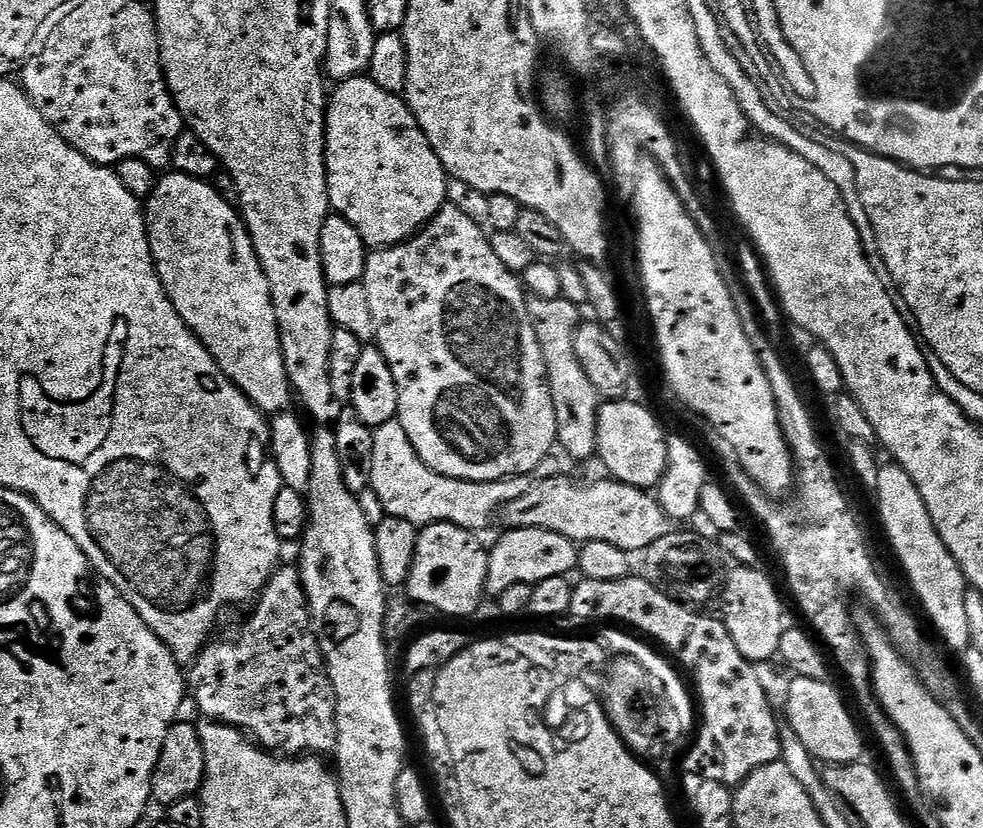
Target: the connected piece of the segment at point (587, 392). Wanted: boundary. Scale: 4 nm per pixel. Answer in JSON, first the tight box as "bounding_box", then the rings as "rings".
{"bounding_box":[527,297,602,460],"rings":[[[527,297],[530,322],[534,326],[534,334],[538,338],[538,346],[542,350],[542,358],[548,375],[550,398],[554,402],[556,415],[556,438],[559,447],[565,448],[576,460],[588,460],[597,455],[596,439],[598,438],[598,410],[602,403],[600,391],[590,382],[586,370],[582,370],[582,362],[578,362],[578,354],[574,352],[576,329],[582,323],[581,305],[558,298]]]}

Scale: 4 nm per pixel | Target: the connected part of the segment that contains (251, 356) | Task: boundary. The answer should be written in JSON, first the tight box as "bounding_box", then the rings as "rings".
{"bounding_box":[146,170,312,493],"rings":[[[175,170],[169,171],[167,174],[161,175],[156,182],[156,188],[152,191],[152,195],[146,201],[146,219],[148,221],[148,241],[150,242],[150,250],[154,258],[154,266],[156,273],[160,279],[160,287],[168,296],[169,305],[175,310],[178,316],[184,320],[184,326],[187,331],[191,332],[195,339],[201,340],[206,346],[206,350],[214,358],[217,369],[226,374],[226,378],[230,378],[230,382],[234,382],[234,386],[238,386],[238,390],[242,394],[246,394],[246,398],[254,407],[263,412],[270,420],[271,441],[270,441],[270,459],[276,464],[278,474],[283,480],[283,487],[293,488],[294,490],[307,493],[310,486],[310,458],[312,457],[312,441],[309,433],[304,433],[304,428],[300,425],[300,420],[292,412],[284,412],[291,404],[294,404],[294,393],[292,385],[288,382],[288,371],[284,365],[284,355],[282,354],[282,346],[280,345],[280,327],[278,326],[278,318],[276,317],[276,307],[272,301],[270,294],[270,282],[266,278],[266,274],[260,265],[258,254],[252,245],[252,236],[248,232],[248,228],[244,225],[241,213],[228,205],[228,200],[220,192],[215,192],[213,186],[206,180],[195,180],[192,176],[188,176],[184,172]]]}

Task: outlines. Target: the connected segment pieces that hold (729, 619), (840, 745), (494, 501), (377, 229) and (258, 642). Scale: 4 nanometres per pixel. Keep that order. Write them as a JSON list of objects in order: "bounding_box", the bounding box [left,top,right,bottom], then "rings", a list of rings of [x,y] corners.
[{"bounding_box":[722,567,786,666],"rings":[[[733,567],[729,571],[728,581],[724,587],[724,595],[722,597],[722,605],[724,604],[722,619],[726,630],[730,630],[730,638],[734,638],[734,646],[738,646],[738,650],[742,650],[744,657],[757,666],[763,665],[763,660],[770,659],[772,655],[775,657],[779,653],[779,643],[782,642],[782,636],[786,629],[784,604],[780,601],[780,592],[772,585],[771,578],[760,571],[759,567]]]},{"bounding_box":[786,677,864,764],"rings":[[[793,677],[789,681],[786,715],[789,727],[811,755],[824,764],[854,764],[863,759],[864,742],[841,696],[829,681]]]},{"bounding_box":[371,419,534,534],"rings":[[[399,419],[386,422],[382,426],[378,426],[374,429],[374,474],[372,475],[371,489],[377,496],[379,502],[385,508],[386,516],[393,516],[394,518],[402,518],[406,522],[415,524],[417,526],[423,526],[425,524],[453,524],[454,526],[462,526],[468,532],[474,532],[477,534],[483,533],[483,528],[491,522],[492,519],[497,519],[498,513],[507,507],[508,504],[514,502],[515,499],[522,498],[527,492],[531,491],[534,485],[534,480],[531,475],[527,476],[508,476],[504,480],[491,480],[490,482],[470,482],[469,480],[459,480],[458,478],[450,478],[449,476],[443,476],[438,474],[430,466],[426,466],[426,462],[422,462],[420,455],[414,450],[414,446],[410,442],[410,438],[406,438],[406,430],[402,430]]]},{"bounding_box":[324,74,450,249],"rings":[[[367,74],[355,76],[349,80],[341,80],[333,88],[336,89],[333,92],[331,89],[328,96],[328,110],[324,114],[324,161],[328,171],[328,203],[335,215],[346,218],[346,222],[350,222],[350,226],[354,226],[354,230],[358,230],[362,242],[369,249],[393,248],[395,244],[401,244],[403,240],[412,239],[425,224],[430,223],[436,217],[438,210],[444,207],[448,199],[447,188],[450,177],[445,172],[431,142],[426,138],[422,126],[418,126],[418,122],[412,111],[409,110],[408,102],[403,95],[382,90],[382,86],[378,86],[378,82],[374,82],[372,77]]]},{"bounding_box":[190,567,336,754],"rings":[[[279,567],[268,580],[264,591],[255,601],[256,609],[252,617],[244,624],[237,640],[213,639],[201,649],[199,656],[190,665],[190,696],[196,699],[199,710],[205,715],[204,718],[218,724],[228,724],[231,728],[238,728],[247,734],[259,747],[271,750],[276,754],[324,754],[320,752],[335,753],[336,750],[336,695],[334,686],[328,677],[328,667],[324,665],[324,655],[320,649],[320,643],[316,637],[316,625],[312,622],[312,611],[308,609],[308,595],[304,592],[304,583],[300,577],[299,567]]]}]

